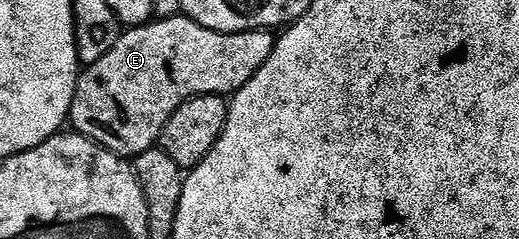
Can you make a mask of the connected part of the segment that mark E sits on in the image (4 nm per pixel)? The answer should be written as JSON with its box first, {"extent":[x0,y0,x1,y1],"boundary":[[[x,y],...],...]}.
{"extent":[69,16,277,159],"boundary":[[[187,16],[162,17],[143,25],[126,28],[120,39],[99,59],[99,63],[86,65],[80,70],[75,99],[69,112],[69,121],[76,132],[109,149],[119,157],[132,159],[143,151],[154,148],[161,140],[161,132],[171,115],[187,99],[199,95],[232,95],[252,79],[255,71],[271,59],[277,37],[268,29],[246,33],[220,33],[211,31]]]}

